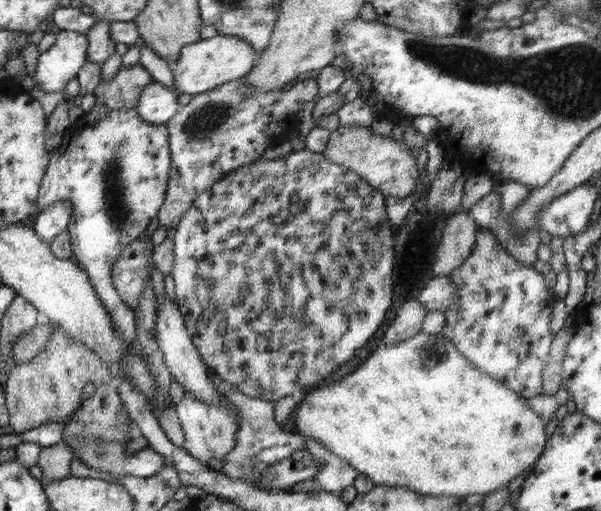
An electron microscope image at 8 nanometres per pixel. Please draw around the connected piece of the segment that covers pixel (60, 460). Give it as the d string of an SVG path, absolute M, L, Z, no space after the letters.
M67 443L43 447L37 465L42 469L44 481L65 480L71 475L72 459L75 459L73 449Z

